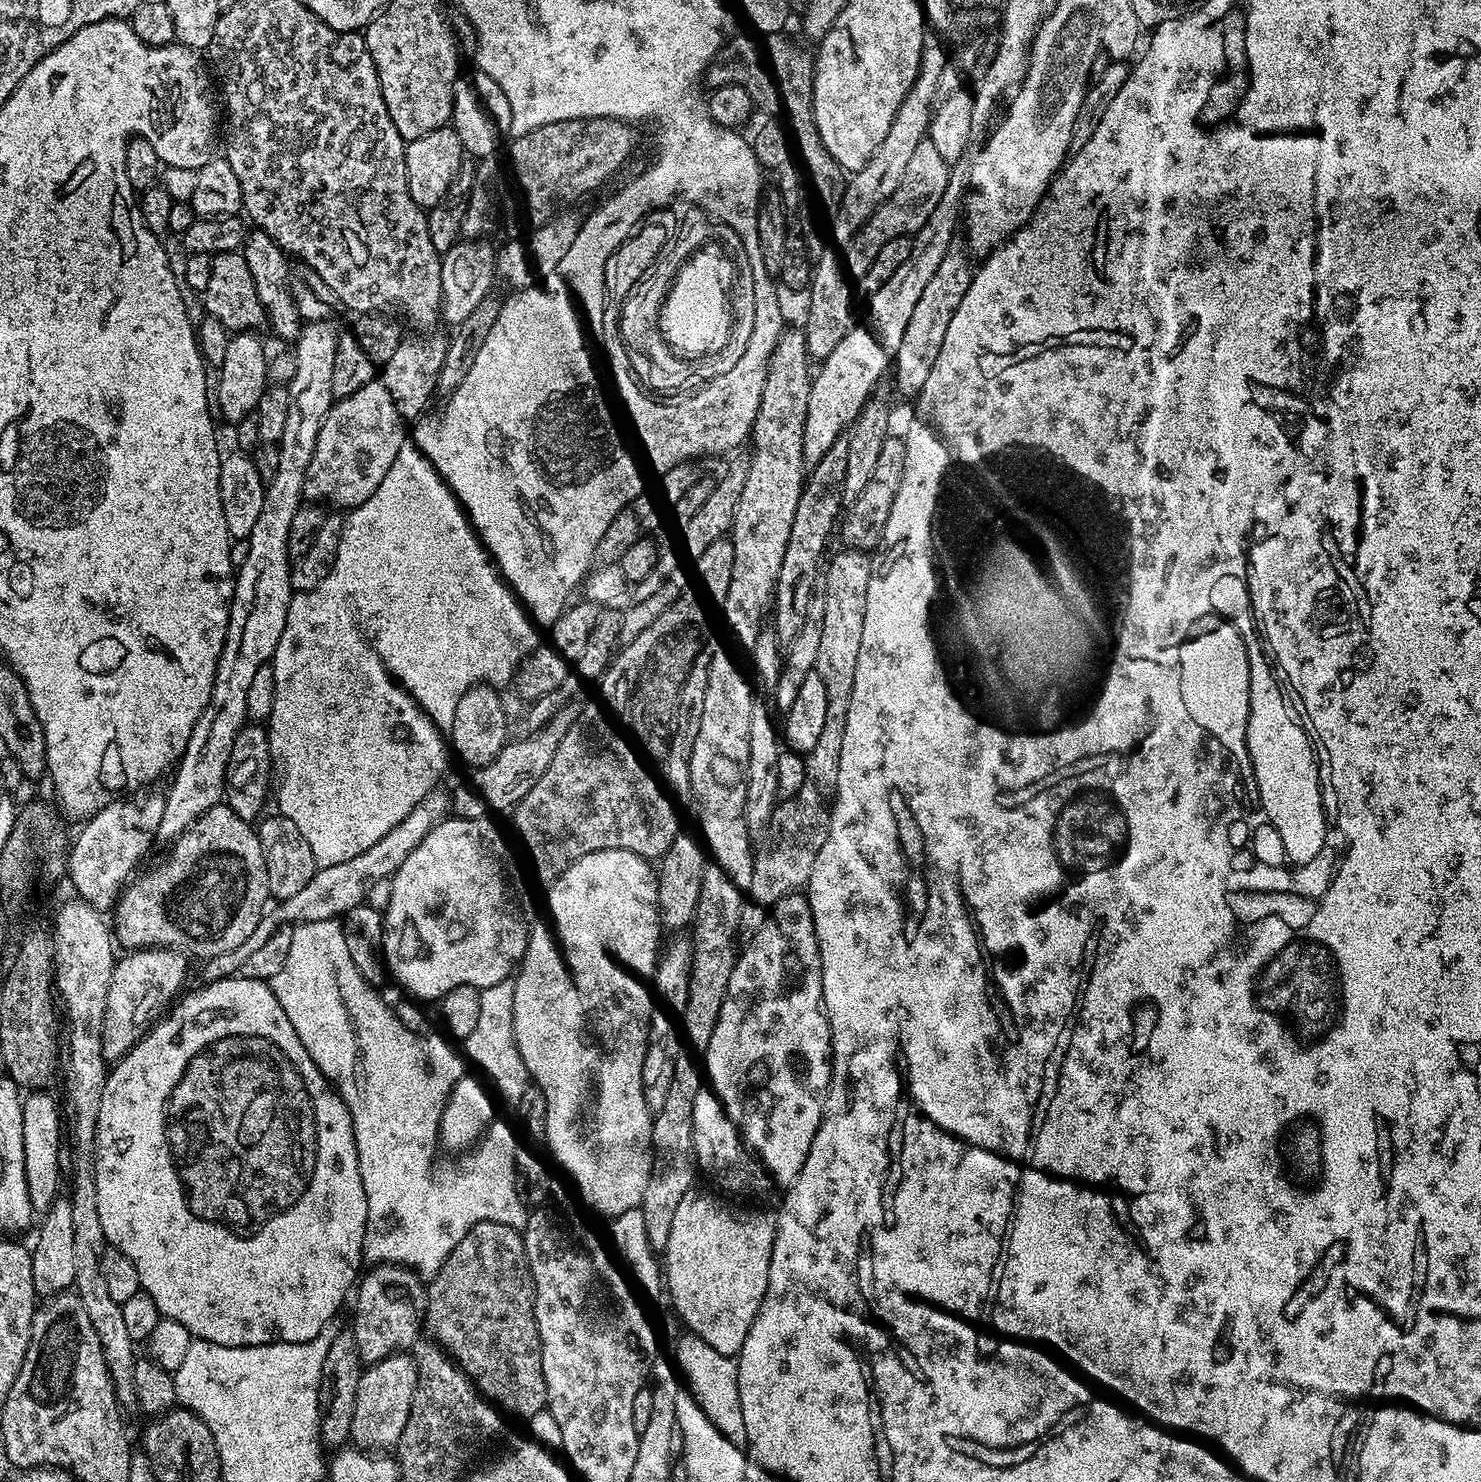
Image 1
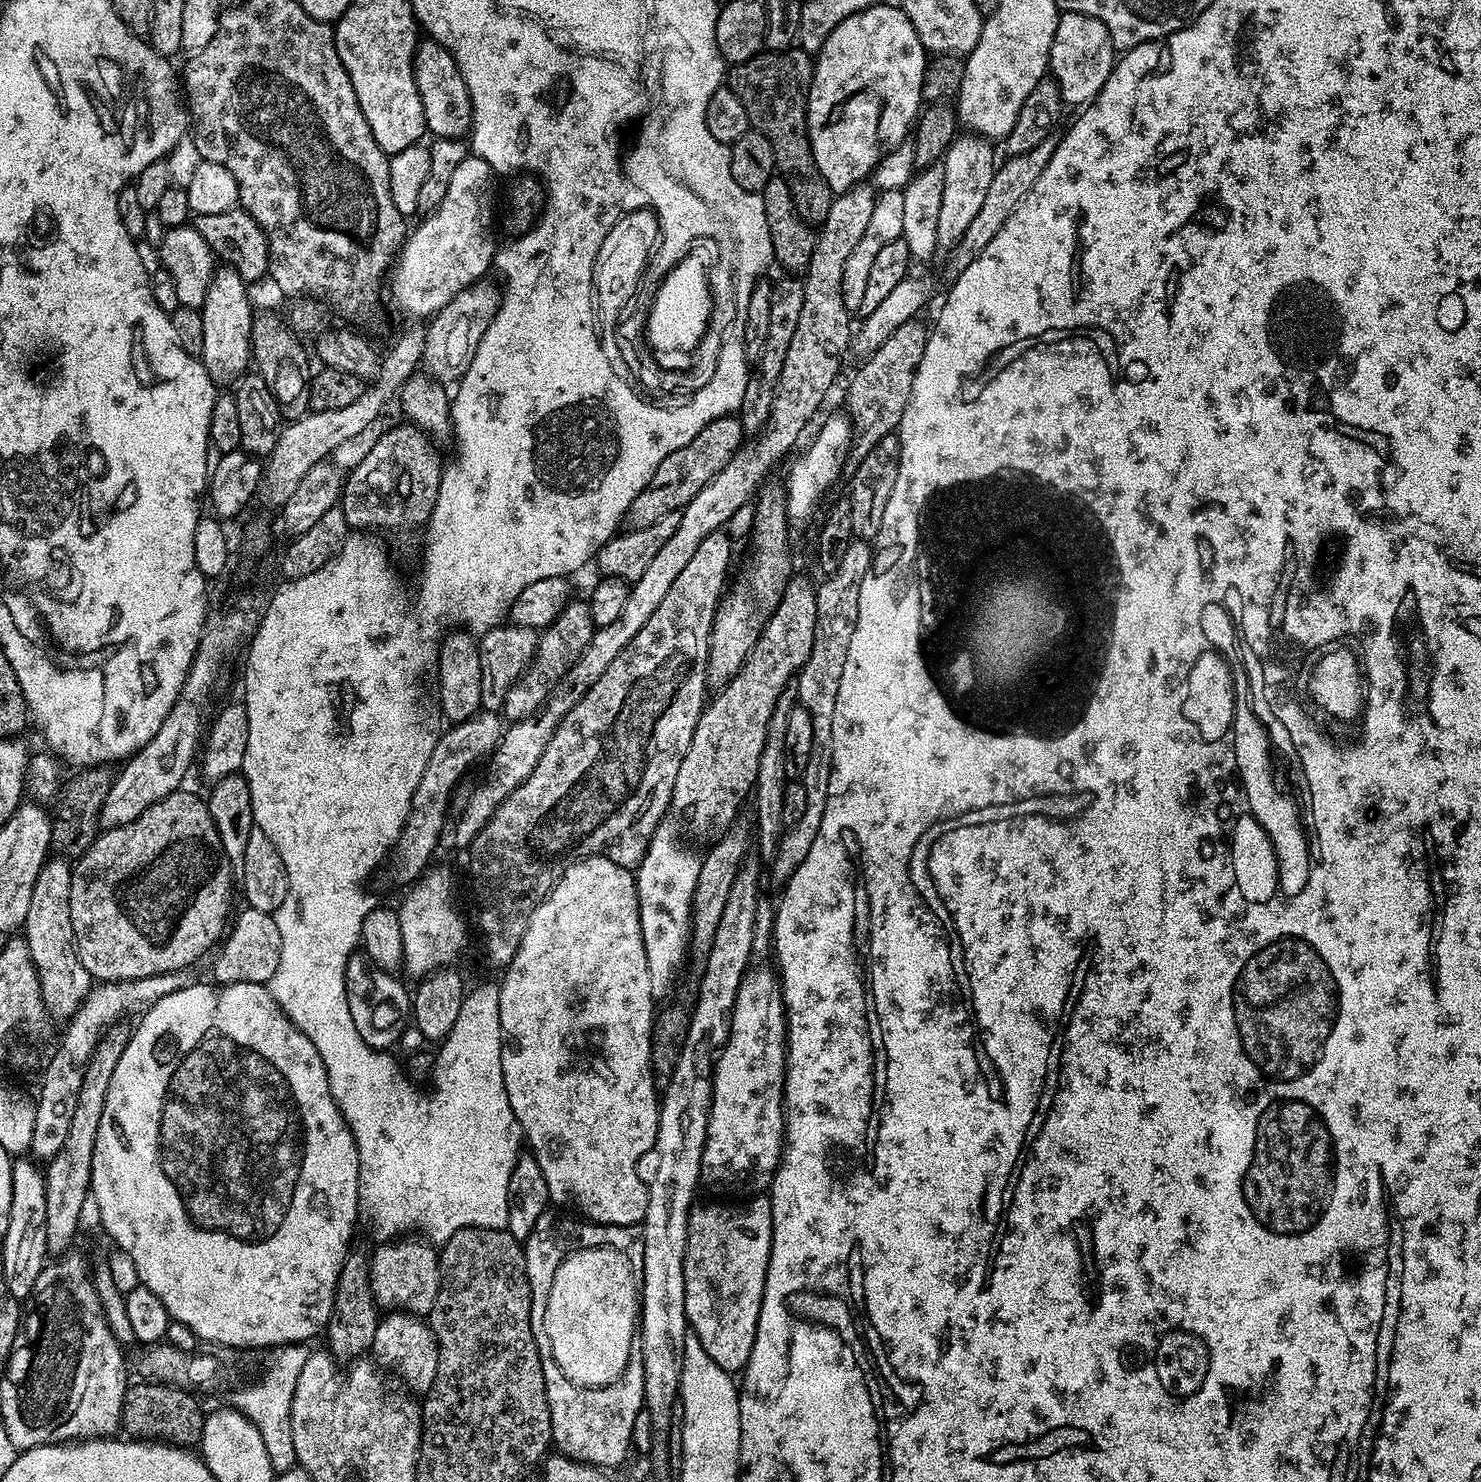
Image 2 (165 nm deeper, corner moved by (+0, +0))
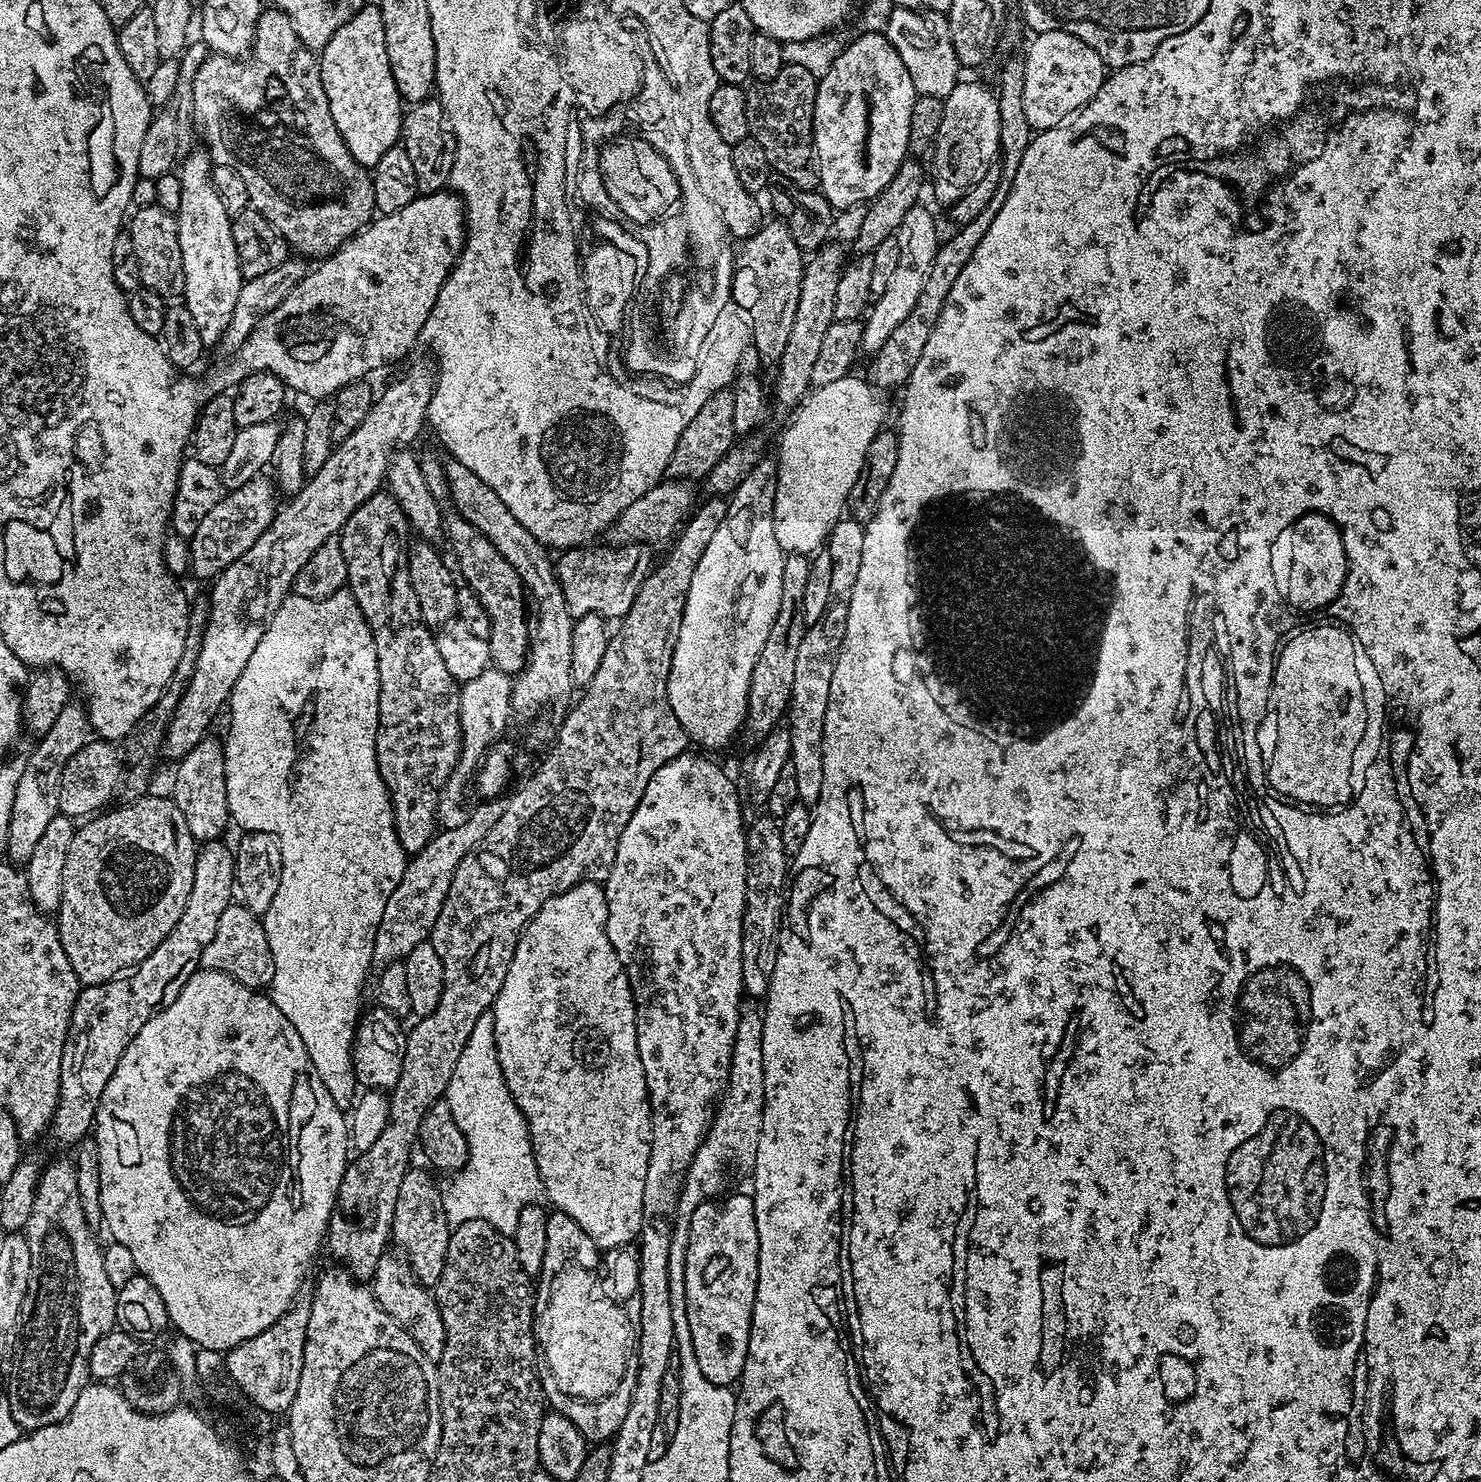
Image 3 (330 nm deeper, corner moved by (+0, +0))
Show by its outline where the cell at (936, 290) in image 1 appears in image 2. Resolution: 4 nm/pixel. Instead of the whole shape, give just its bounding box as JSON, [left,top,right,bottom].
[937,134,994,250]

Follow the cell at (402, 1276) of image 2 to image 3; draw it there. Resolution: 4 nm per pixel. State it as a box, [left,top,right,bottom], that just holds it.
[391,1167,450,1290]

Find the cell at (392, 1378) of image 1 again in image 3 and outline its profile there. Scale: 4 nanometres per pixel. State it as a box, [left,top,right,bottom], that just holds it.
[370,1254,444,1362]

